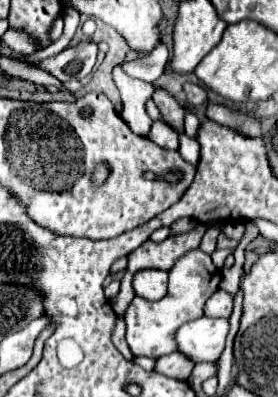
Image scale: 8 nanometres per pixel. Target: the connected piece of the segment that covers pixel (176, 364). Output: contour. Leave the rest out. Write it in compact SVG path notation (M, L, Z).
M182 352L168 354L156 362L156 372L164 374L168 378L176 378L176 380L188 380L192 370L194 370L194 362L188 356L184 356Z

